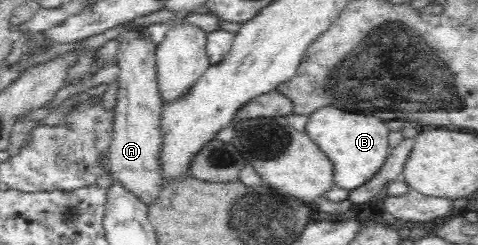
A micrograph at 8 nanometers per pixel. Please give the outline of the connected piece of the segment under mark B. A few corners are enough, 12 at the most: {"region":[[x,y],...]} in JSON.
{"region":[[326,105],[304,131],[348,191],[382,168],[385,121]]}

